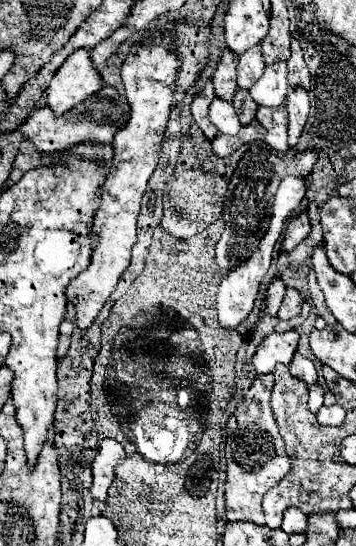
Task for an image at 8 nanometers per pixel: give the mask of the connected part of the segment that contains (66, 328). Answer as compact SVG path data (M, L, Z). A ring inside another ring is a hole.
M68 303L68 305L66 305L66 319L62 321L62 325L60 325L60 335L58 335L60 341L62 341L62 353L60 353L58 357L66 355L66 351L68 351L68 347L70 347L70 335L72 335L72 331L74 331L74 327L76 327L74 305Z

